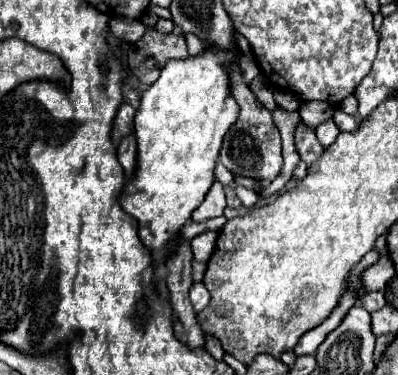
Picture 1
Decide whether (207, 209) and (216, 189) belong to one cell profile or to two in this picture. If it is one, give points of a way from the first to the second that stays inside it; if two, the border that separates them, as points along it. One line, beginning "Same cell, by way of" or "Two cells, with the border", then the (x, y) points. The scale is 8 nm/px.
Same cell, by way of (211, 199)

